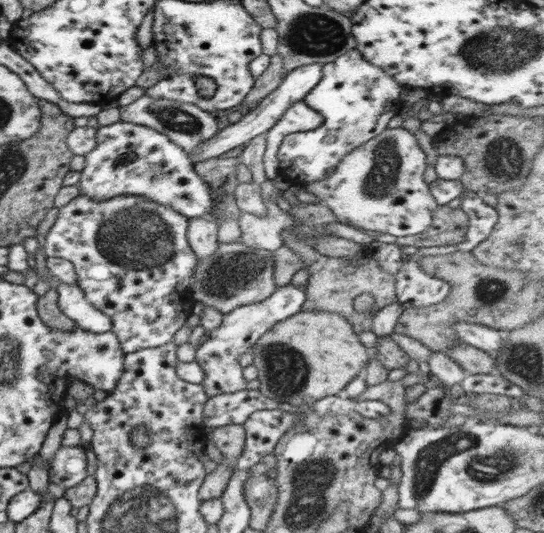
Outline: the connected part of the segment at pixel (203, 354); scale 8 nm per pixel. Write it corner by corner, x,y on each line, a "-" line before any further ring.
289,283
276,287
275,292
269,295
269,298
262,299
261,302
238,306
224,314
222,323
209,333
208,338
202,340
196,350
195,361
202,366
206,374
201,383
205,394
211,398
215,395
235,394
246,390
247,381
243,378
243,367
238,362
238,358
255,346
257,340
276,322
284,321
301,312
306,298
306,287

